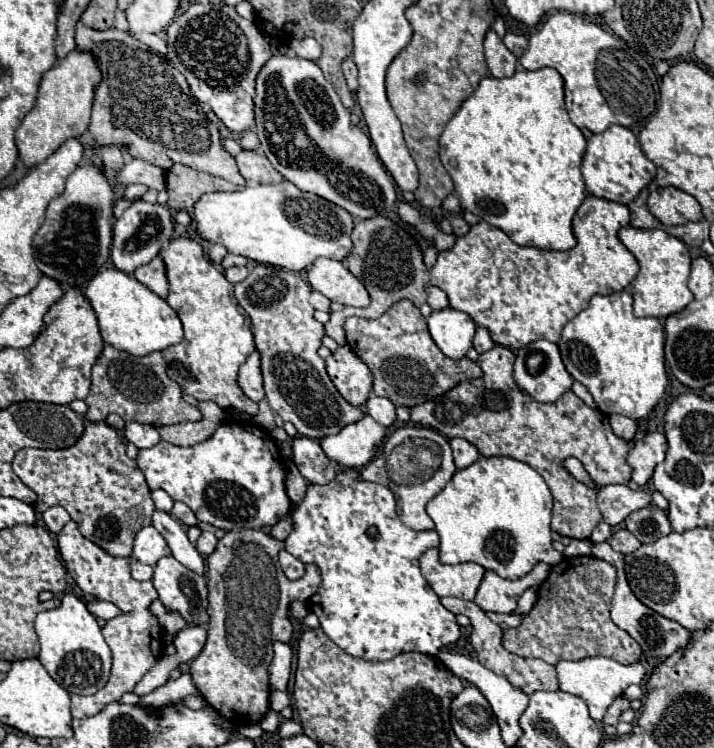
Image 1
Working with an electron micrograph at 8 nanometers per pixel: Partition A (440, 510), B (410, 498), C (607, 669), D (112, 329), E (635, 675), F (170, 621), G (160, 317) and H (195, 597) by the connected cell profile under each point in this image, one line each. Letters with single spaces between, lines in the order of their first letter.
A
B
C E
D G
F
H

